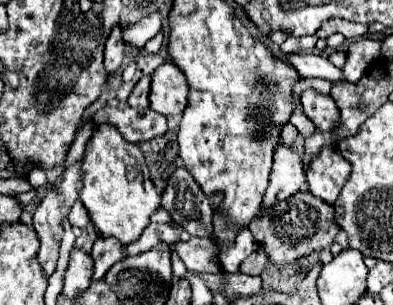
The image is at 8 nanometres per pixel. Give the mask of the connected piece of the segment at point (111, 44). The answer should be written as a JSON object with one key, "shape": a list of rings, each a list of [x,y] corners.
{"shape":[[[116,25],[106,41],[106,49],[104,49],[104,67],[108,73],[114,73],[122,67],[124,61],[124,39],[122,39],[122,27]]]}

